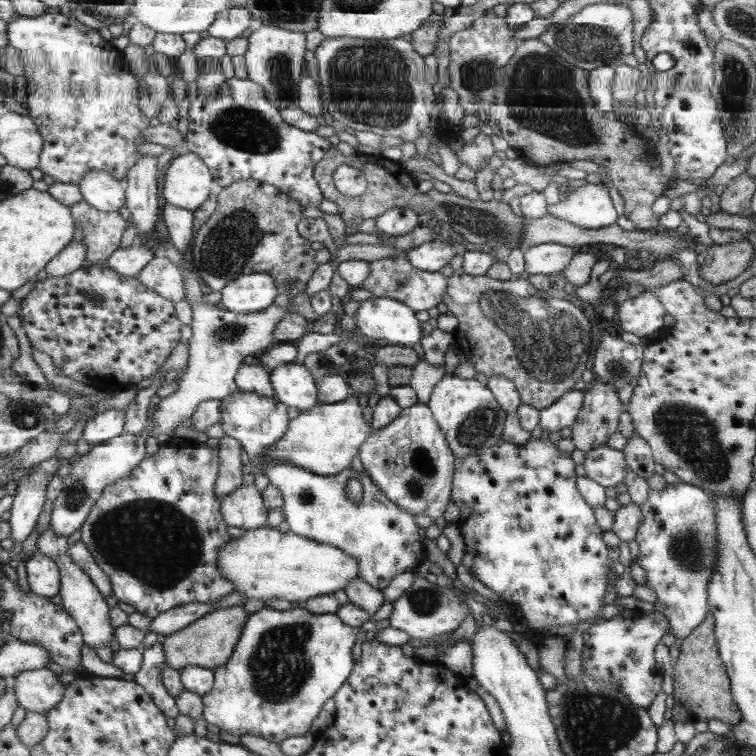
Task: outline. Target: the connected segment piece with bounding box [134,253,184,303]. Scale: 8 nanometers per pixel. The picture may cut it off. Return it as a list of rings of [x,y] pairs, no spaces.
[[[162,253],[151,257],[151,260],[134,276],[148,289],[154,290],[172,303],[184,298],[182,276],[179,269]]]

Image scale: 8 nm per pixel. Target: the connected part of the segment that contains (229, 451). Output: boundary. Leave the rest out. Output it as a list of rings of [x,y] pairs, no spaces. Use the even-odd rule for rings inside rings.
[[[229,436],[219,438],[218,443],[218,476],[215,480],[215,495],[219,500],[233,489],[240,487],[242,482],[242,466],[239,452],[242,448],[237,440]]]

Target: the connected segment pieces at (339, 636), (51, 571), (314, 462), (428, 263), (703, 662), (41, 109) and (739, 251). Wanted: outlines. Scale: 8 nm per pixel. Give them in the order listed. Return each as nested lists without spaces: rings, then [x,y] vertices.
[[[263,606],[249,614],[230,660],[212,669],[212,688],[200,696],[205,722],[235,736],[250,734],[277,745],[284,738],[303,736],[309,731],[311,720],[319,714],[323,702],[334,696],[350,676],[354,666],[351,649],[359,631],[359,628],[347,626],[335,613],[311,614],[305,608],[277,610]]]
[[[36,550],[25,563],[29,587],[43,597],[60,596],[62,571],[53,558]]]
[[[356,398],[335,404],[317,404],[309,410],[300,412],[297,418],[289,422],[286,434],[277,445],[266,451],[266,460],[282,460],[291,465],[302,467],[319,475],[336,475],[351,466],[355,458],[359,458],[359,450],[363,442],[373,432],[371,426],[365,423],[362,409]]]
[[[435,240],[433,242],[425,242],[406,251],[406,259],[411,266],[417,267],[419,270],[427,272],[437,272],[441,266],[449,264],[453,252],[449,243]]]
[[[707,616],[707,619],[699,624],[690,634],[679,642],[680,650],[674,667],[670,673],[672,677],[672,696],[675,704],[681,706],[685,712],[685,718],[681,716],[681,720],[687,722],[697,722],[716,718],[717,720],[734,725],[737,721],[741,721],[741,714],[738,705],[733,701],[730,690],[730,679],[726,674],[726,665],[718,653],[717,640],[714,638],[714,618]]]
[[[57,11],[47,12],[37,18],[16,14],[9,23],[9,45],[20,50],[25,62],[27,78],[27,104],[29,116],[38,123],[43,134],[44,147],[39,171],[56,182],[79,184],[90,172],[105,172],[123,183],[131,167],[142,155],[135,151],[138,144],[145,142],[142,130],[147,120],[137,108],[137,82],[127,72],[123,54],[115,50],[109,41],[101,38],[98,30],[81,24],[73,16]]]
[[[746,236],[731,244],[701,247],[696,251],[698,275],[717,286],[739,276],[753,258],[753,247]]]

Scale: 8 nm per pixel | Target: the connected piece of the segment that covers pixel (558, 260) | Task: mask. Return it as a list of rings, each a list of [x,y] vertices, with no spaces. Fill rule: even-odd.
[[[545,243],[531,246],[524,250],[524,270],[527,274],[544,274],[562,271],[573,254],[571,247],[555,243]]]

